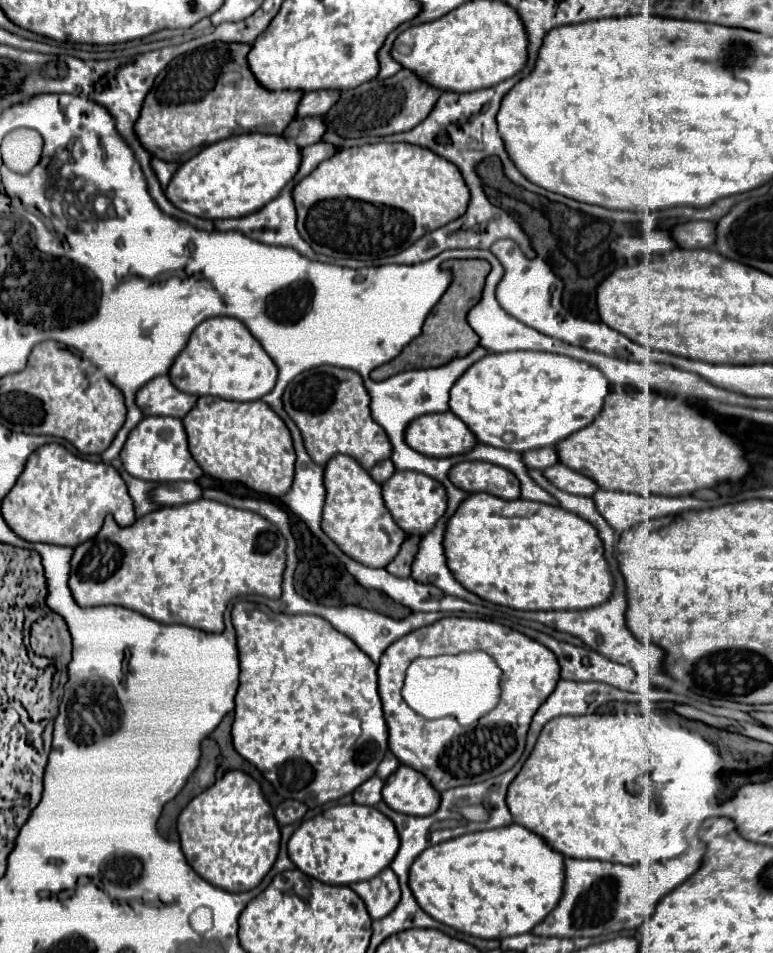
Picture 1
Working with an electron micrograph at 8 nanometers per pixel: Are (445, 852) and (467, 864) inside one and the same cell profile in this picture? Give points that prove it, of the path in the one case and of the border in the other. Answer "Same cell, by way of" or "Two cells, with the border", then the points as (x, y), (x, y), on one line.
Same cell, by way of (457, 856)

